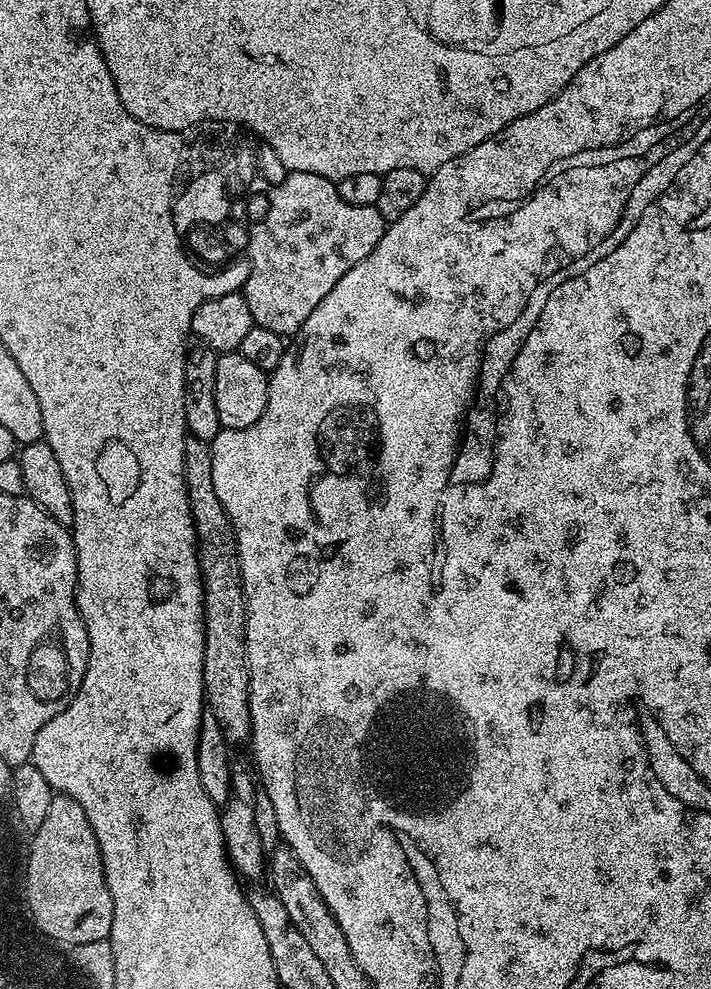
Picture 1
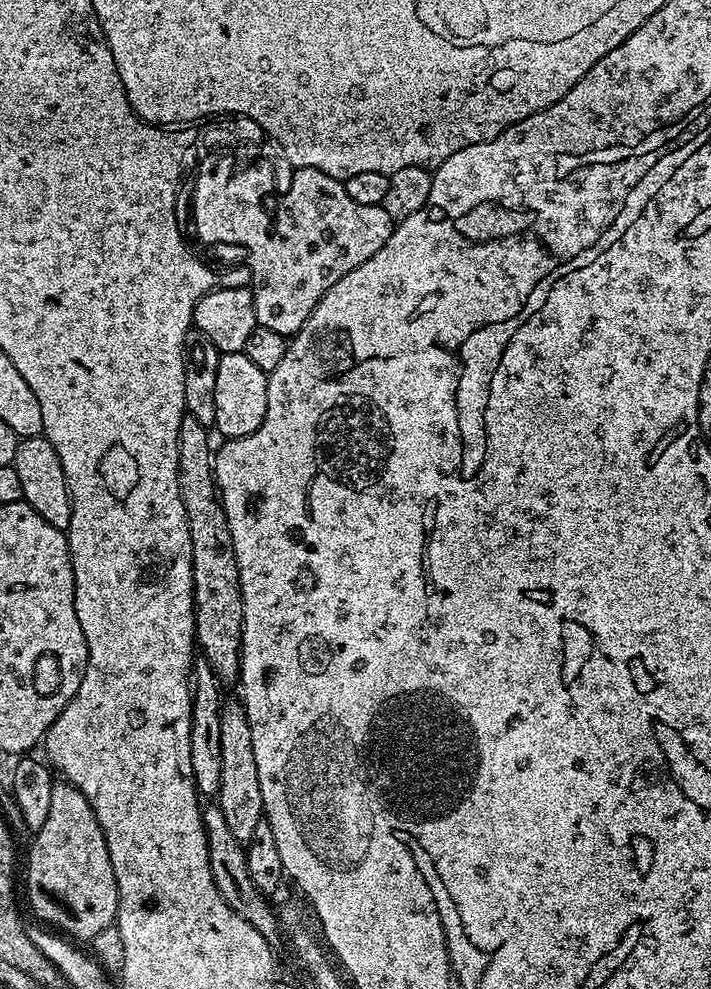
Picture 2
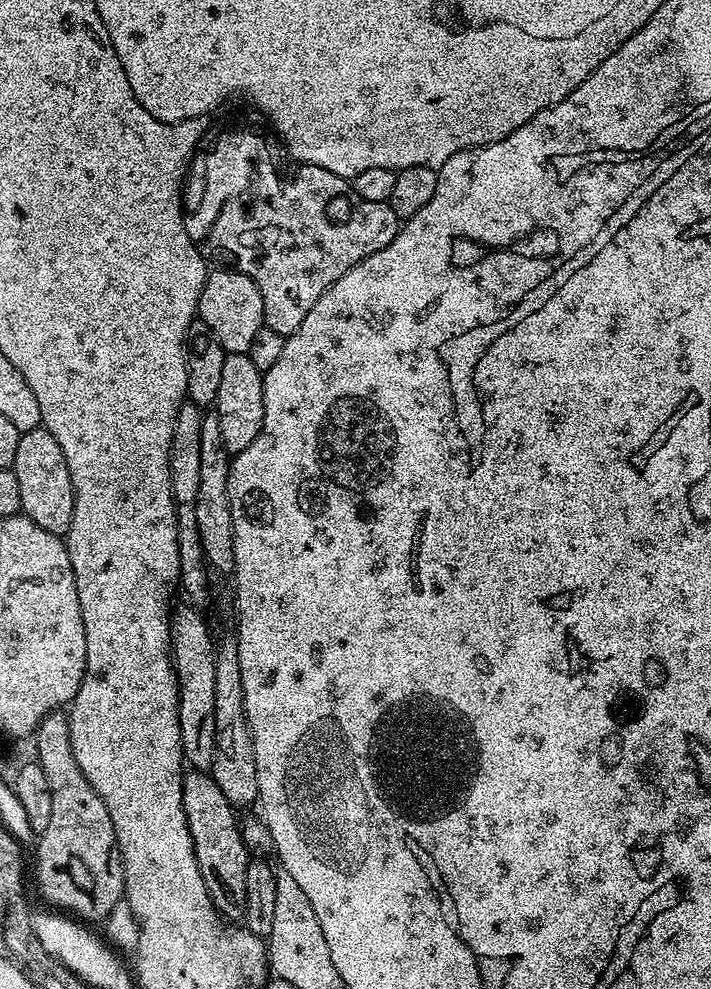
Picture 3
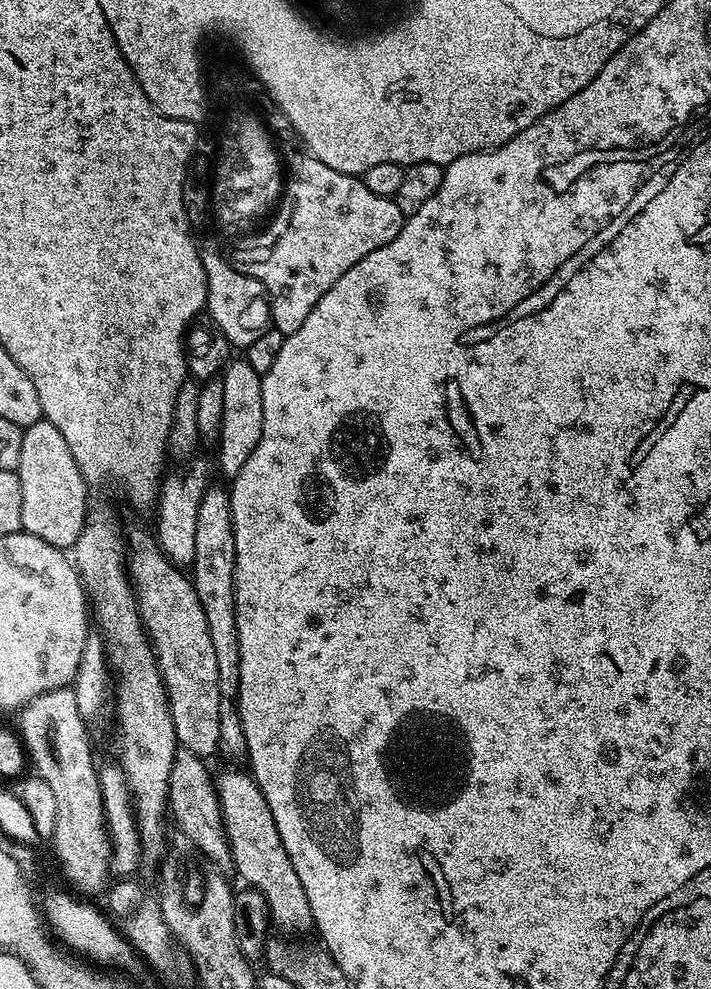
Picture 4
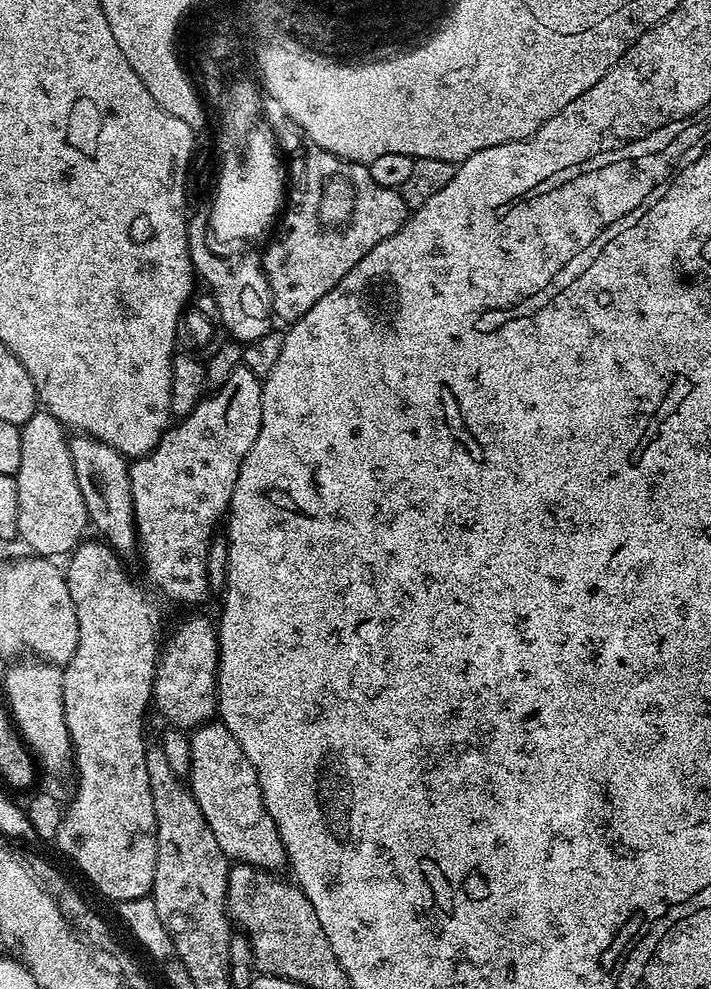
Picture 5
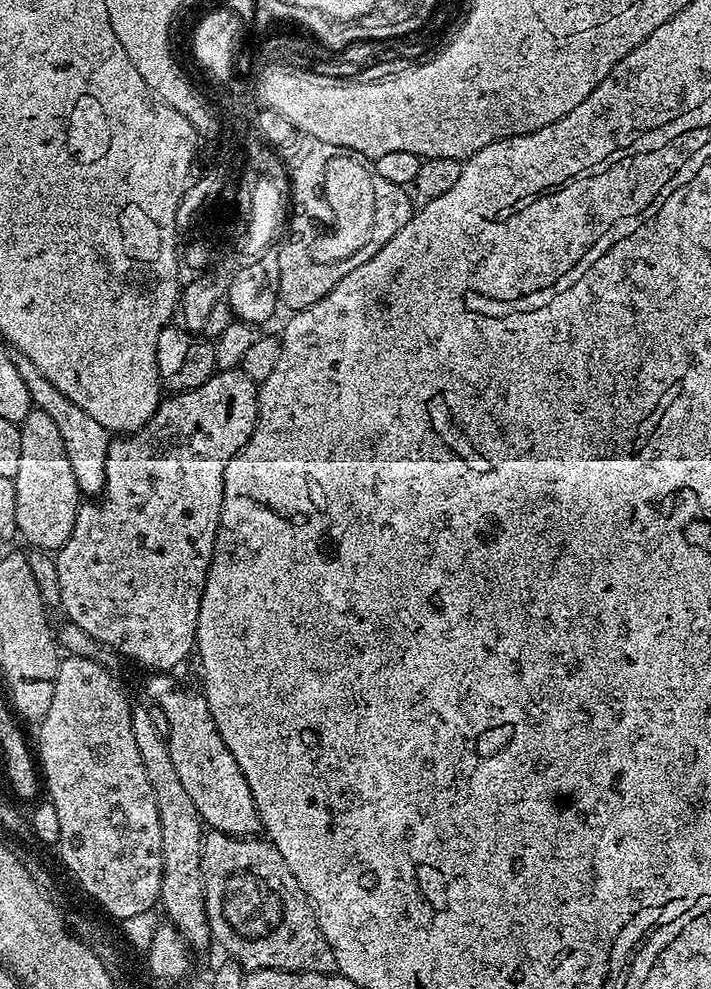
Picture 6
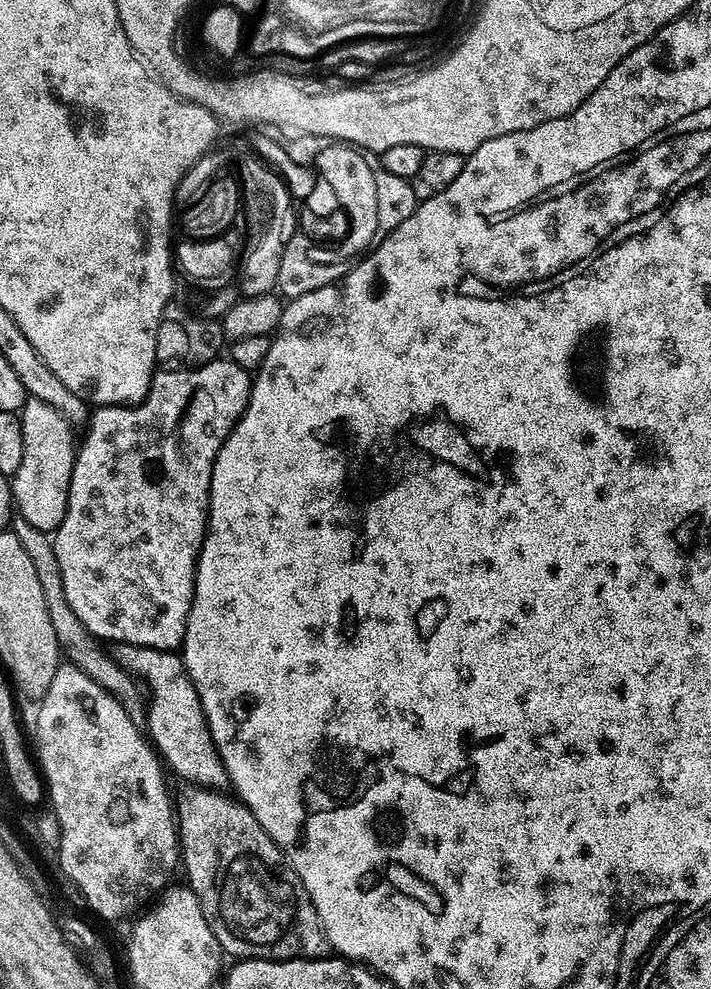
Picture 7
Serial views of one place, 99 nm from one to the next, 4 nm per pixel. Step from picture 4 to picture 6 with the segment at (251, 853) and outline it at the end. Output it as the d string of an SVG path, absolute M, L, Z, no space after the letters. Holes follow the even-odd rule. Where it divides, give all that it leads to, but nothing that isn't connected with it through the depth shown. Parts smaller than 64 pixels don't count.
M172 674L149 675L147 677L149 679L149 697L147 699L160 704L170 720L170 732L166 737L170 750L170 762L174 762L174 771L178 773L182 787L186 790L186 794L190 794L190 798L193 799L201 820L213 831L245 838L257 835L262 828L257 804L254 802L254 796L249 783L246 782L245 775L242 774L241 767L238 766L238 762L235 761L226 742L222 741L222 736L214 723L214 716L210 713L209 704L199 693L183 692L174 677L175 675Z

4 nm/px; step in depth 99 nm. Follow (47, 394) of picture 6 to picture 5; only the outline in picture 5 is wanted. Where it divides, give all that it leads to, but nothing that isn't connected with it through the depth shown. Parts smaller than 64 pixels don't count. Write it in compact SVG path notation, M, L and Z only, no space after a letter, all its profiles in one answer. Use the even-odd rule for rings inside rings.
M69 435L68 445L70 446L70 462L74 462L74 478L78 478L78 490L82 490L82 502L86 502L91 527L93 529L97 528L105 536L101 537L106 541L109 548L116 551L117 556L127 558L131 552L135 553L138 548L136 515L134 514L134 502L130 494L129 461L121 452L106 446L106 442L102 442L93 436Z

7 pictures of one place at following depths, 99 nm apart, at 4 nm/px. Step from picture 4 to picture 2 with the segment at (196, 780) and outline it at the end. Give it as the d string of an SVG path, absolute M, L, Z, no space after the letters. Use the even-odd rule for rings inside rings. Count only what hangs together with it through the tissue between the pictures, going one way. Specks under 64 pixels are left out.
M218 806L212 808L205 807L202 812L204 818L204 829L206 830L206 842L208 843L208 853L210 854L210 866L216 879L220 893L226 898L226 902L231 905L237 903L236 896L240 899L238 911L241 916L252 923L254 930L266 938L266 942L273 946L279 945L282 939L281 917L277 909L272 909L272 904L267 895L254 886L250 878L250 870L246 866L246 854L244 853L245 845L230 831L230 826L226 826L226 818L222 818L222 810Z

